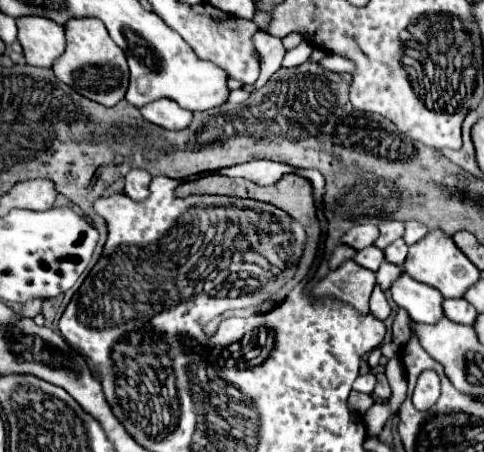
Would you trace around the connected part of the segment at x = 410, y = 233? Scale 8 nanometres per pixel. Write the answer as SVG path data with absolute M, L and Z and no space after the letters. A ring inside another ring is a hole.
M406 221L404 227L406 227L406 231L404 231L402 239L406 241L406 245L414 245L416 241L420 241L428 233L428 227L418 221Z

